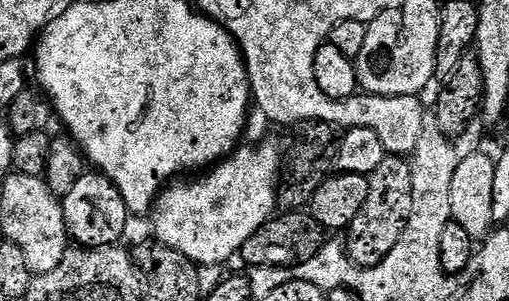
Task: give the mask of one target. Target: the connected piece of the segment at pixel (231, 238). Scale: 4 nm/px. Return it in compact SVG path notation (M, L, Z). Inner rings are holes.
M274 142L246 145L239 145L229 158L201 176L175 181L163 189L152 211L153 237L158 242L188 256L199 267L222 266L265 222L275 217L278 180L284 170L282 150Z

